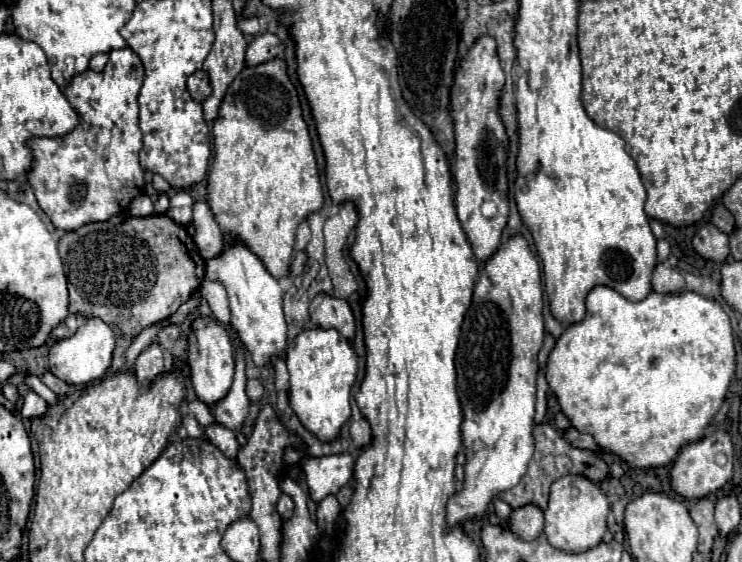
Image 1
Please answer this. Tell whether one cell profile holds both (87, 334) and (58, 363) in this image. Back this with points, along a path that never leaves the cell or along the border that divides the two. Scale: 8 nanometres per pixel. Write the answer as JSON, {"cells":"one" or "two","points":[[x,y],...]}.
{"cells":"one","points":[[73,348]]}

